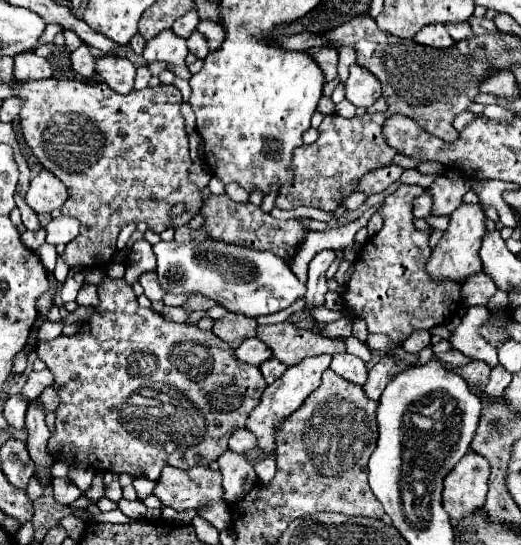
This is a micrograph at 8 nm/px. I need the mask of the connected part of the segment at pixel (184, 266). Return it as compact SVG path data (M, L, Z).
M212 239L202 243L176 245L174 241L160 241L152 247L158 259L156 275L166 293L202 293L228 311L256 317L278 313L298 299L306 297L306 285L292 273L292 269L280 261L280 257L268 251L240 249L236 245L224 245Z

